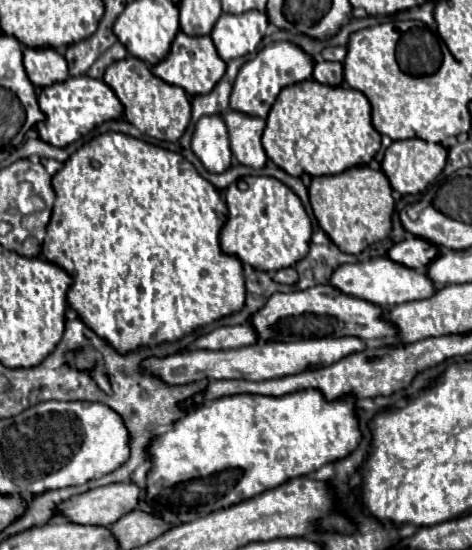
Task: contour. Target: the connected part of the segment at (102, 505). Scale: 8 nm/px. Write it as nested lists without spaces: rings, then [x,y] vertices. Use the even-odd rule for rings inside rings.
[[[117,482],[101,488],[87,490],[69,500],[69,506],[61,510],[63,516],[73,518],[77,524],[111,526],[127,512],[135,510],[141,500],[143,488],[133,482]]]

